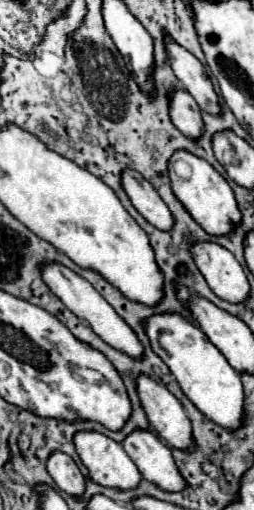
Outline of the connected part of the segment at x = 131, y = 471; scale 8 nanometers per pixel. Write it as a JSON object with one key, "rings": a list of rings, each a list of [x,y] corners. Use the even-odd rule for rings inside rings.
{"rings":[[[78,431],[74,435],[76,453],[88,467],[92,481],[104,487],[134,489],[142,479],[134,461],[120,443],[98,431]]]}

